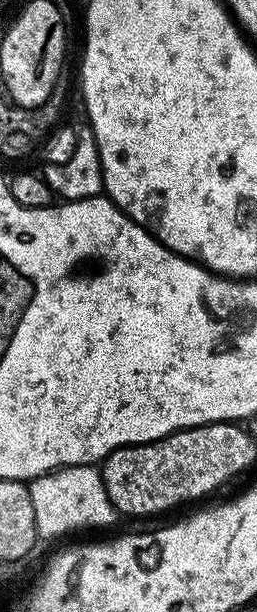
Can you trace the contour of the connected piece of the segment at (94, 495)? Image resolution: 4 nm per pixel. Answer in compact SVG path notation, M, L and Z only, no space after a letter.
M96 465L53 469L51 473L32 478L27 486L34 506L37 538L52 541L55 537L68 537L83 529L104 529L118 520L116 508L110 503L110 495L106 495L106 483Z

